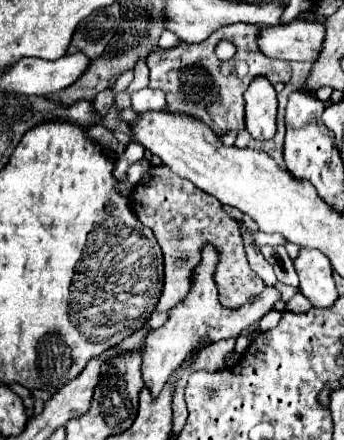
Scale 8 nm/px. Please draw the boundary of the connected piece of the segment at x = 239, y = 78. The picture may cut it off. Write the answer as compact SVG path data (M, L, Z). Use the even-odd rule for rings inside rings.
M235 23L215 31L209 39L197 45L179 43L171 49L155 49L147 57L147 65L151 67L151 87L163 89L167 93L167 109L183 111L185 115L203 119L215 133L225 135L231 129L243 129L243 91L249 87L253 77L261 75L275 83L289 83L291 65L275 59L263 59L259 51L255 51L255 31L261 27ZM227 39L237 47L235 57L229 61L219 61L215 55L215 45Z

